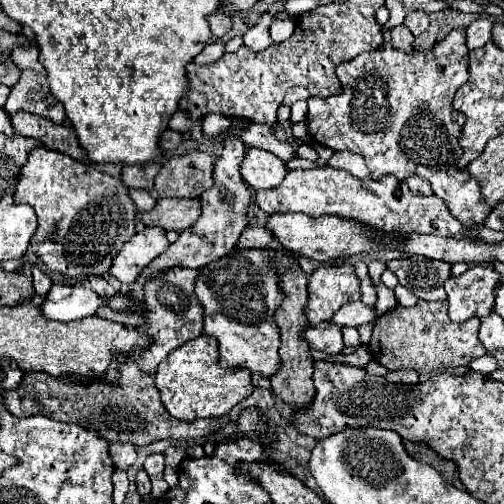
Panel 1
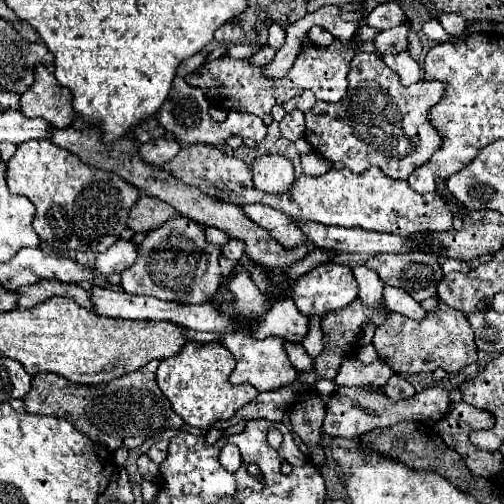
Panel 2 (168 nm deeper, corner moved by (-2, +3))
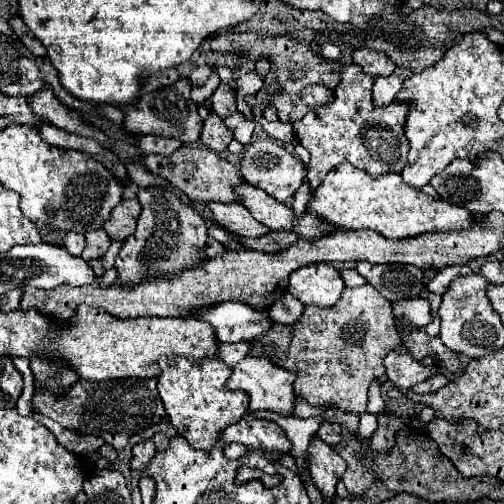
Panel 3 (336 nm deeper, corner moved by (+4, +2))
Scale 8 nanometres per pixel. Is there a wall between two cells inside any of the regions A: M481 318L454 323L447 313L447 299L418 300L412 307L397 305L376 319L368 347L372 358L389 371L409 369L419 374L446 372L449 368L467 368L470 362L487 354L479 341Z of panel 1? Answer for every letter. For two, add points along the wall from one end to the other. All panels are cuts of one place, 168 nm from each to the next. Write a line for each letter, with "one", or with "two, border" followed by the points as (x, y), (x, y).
A: one

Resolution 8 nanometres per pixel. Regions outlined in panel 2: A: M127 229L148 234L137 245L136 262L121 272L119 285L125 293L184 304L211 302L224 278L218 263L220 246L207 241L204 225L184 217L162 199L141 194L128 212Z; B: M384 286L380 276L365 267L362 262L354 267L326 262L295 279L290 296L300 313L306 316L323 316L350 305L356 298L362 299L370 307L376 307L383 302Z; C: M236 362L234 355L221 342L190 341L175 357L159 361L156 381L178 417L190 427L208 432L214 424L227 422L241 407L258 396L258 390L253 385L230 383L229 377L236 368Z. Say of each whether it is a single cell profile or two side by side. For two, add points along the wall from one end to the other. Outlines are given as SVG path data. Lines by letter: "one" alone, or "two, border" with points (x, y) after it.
A: two, border (181, 214), (168, 218), (159, 226), (147, 232)
B: two, border (352, 267), (352, 274), (358, 286), (358, 297)
C: one

